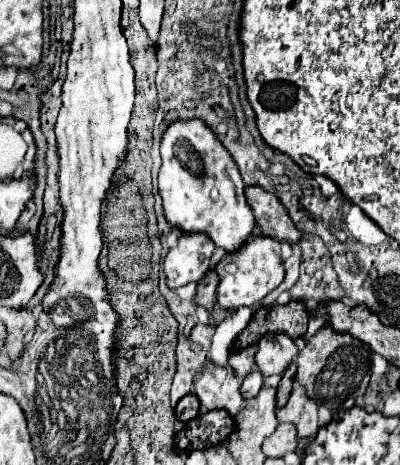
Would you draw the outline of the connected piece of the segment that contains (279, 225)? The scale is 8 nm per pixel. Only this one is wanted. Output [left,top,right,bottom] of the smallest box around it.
[245,186,301,242]

